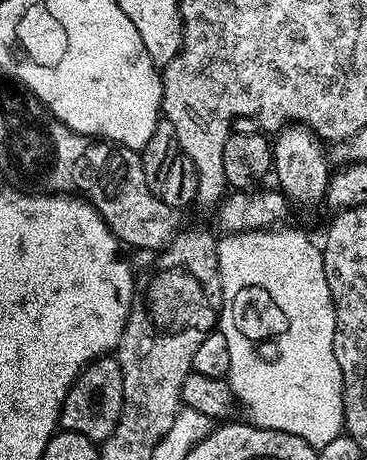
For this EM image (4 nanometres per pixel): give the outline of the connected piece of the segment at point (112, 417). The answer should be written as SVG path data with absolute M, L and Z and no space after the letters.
M118 357L94 358L75 377L75 382L69 388L59 413L58 425L69 432L77 432L81 436L85 436L90 442L102 444L111 435L113 428L117 428L124 396L125 384L121 376L121 364Z

